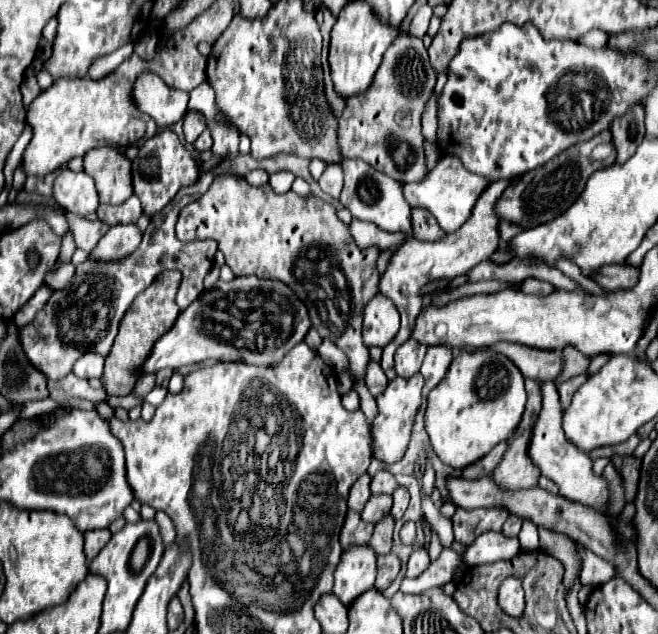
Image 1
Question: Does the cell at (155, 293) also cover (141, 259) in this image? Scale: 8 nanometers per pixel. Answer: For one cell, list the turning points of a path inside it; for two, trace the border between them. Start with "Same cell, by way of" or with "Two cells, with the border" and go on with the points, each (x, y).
Two cells, with the border (131, 306), (132, 302), (140, 295), (140, 292), (143, 292), (150, 284), (153, 284), (154, 280), (162, 272), (176, 270)

